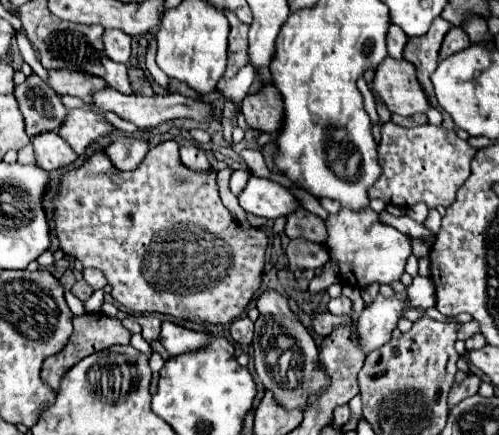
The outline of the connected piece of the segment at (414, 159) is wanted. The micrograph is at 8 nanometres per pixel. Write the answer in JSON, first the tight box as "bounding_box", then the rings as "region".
{"bounding_box":[369,121,475,210],"region":[[[392,121],[385,122],[381,125],[379,142],[383,174],[381,180],[377,180],[377,184],[369,190],[369,198],[379,198],[385,204],[391,202],[405,210],[421,200],[429,208],[437,208],[439,204],[451,206],[455,202],[457,190],[471,174],[473,156],[475,148],[471,148],[455,132],[447,132],[441,126],[423,124],[415,128],[401,128]]]}

